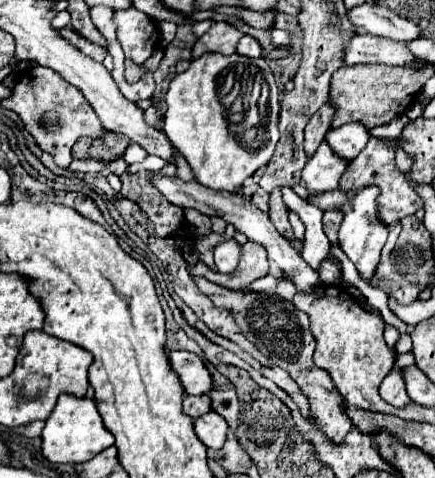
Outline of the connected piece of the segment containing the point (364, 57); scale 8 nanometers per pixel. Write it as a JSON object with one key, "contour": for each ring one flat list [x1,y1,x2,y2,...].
{"contour":[[371,34,353,36,343,62,349,66,353,64,391,64,391,66,419,68,415,54,405,44,377,38]]}

